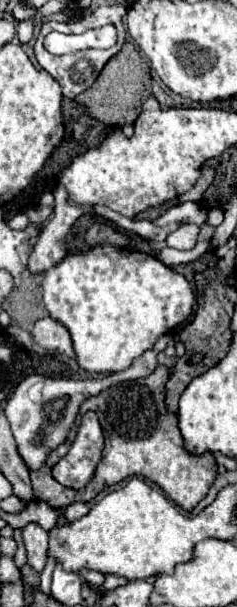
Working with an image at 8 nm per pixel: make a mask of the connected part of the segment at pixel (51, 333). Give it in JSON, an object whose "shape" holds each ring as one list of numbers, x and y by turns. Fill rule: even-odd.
{"shape":[[49,316,35,322,31,336,45,350,53,350,53,352,59,352,59,354,65,354,65,356,71,356,71,358,75,356,67,328,61,326,59,322,55,322]]}

